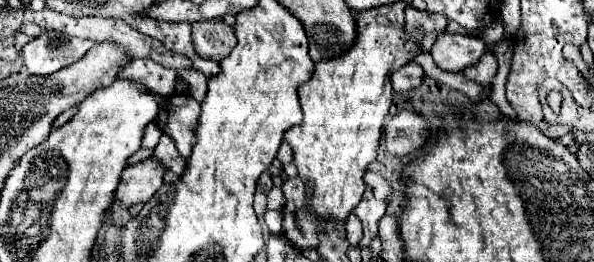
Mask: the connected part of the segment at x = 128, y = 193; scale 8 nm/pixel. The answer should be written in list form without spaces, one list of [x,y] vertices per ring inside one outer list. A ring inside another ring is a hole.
[[[149,157],[137,165],[131,165],[123,171],[115,197],[127,207],[149,201],[157,189],[161,189],[163,175],[167,171],[169,167],[157,157]]]

